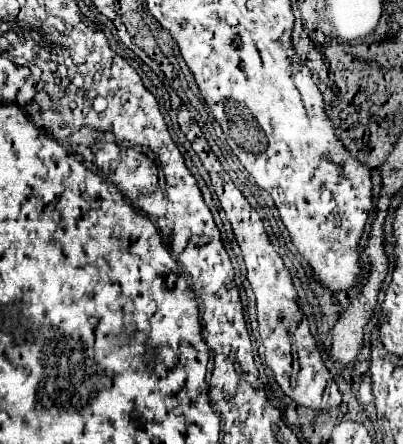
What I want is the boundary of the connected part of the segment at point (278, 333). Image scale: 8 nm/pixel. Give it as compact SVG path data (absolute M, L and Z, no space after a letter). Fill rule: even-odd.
M169 90L169 98L171 98L171 108L177 114L177 122L181 132L187 136L187 140L191 142L191 148L197 152L197 156L201 158L205 170L211 176L211 186L221 202L221 208L227 214L227 220L231 222L235 240L243 252L245 258L245 266L247 266L247 280L253 288L253 294L257 298L257 320L259 320L259 334L265 346L265 362L267 366L273 370L275 380L279 382L281 390L293 398L299 406L311 408L311 410L329 410L341 404L341 392L337 388L337 382L331 378L329 370L325 368L319 348L309 332L309 324L307 318L299 312L297 306L297 292L293 288L289 270L283 266L279 254L275 252L275 248L271 246L263 222L259 218L259 214L255 212L255 208L245 200L245 196L239 192L239 188L231 182L231 178L225 174L225 170L221 168L217 156L211 152L205 136L201 134L197 122L193 120L193 114L185 108L185 104L179 100L179 96L175 94L175 90ZM293 356L297 358L297 372L293 372Z

